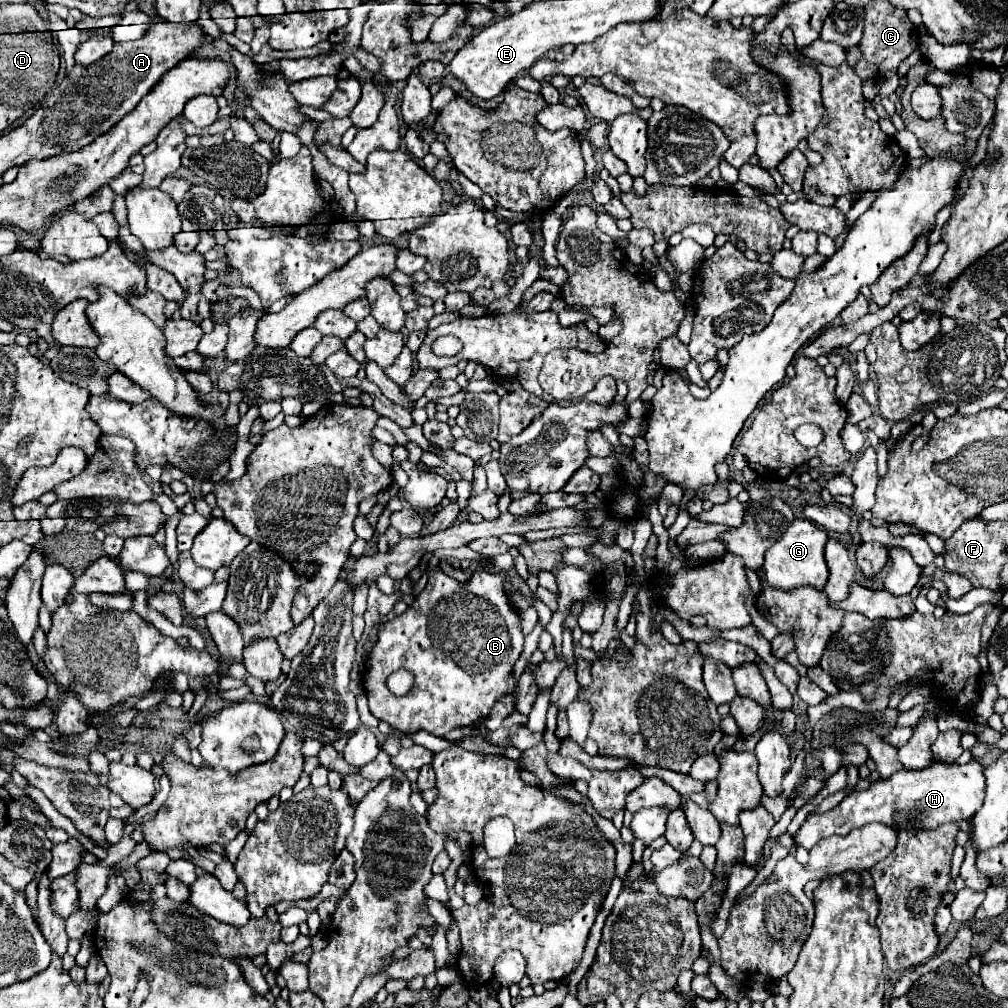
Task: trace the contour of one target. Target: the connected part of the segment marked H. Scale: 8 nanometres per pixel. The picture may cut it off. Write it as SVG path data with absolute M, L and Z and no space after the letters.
M972 759L966 765L932 763L928 769L896 771L890 779L872 781L866 791L854 791L844 797L840 805L826 813L816 813L804 821L794 835L796 843L810 849L820 839L830 835L848 835L856 827L868 823L884 823L896 831L900 829L934 829L948 821L970 821L984 801L984 765Z

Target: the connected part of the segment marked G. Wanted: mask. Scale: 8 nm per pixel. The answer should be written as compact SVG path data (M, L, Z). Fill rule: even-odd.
M796 519L788 531L764 553L764 575L768 579L768 585L776 587L776 589L798 589L804 585L816 587L816 589L824 589L824 581L828 581L828 565L824 561L824 545L828 543L828 533L820 527L816 527L814 523L810 523L808 519Z

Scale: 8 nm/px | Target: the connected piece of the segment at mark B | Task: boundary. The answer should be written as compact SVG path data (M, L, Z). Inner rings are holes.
M440 569L430 571L428 585L414 597L414 603L402 615L380 625L378 641L364 671L364 689L372 715L388 721L402 733L416 733L418 729L424 729L438 737L444 737L456 727L474 725L486 719L492 707L508 695L508 677L524 649L520 621L518 611L510 605L508 595L502 589L500 575L480 571L474 573L470 581L460 583ZM396 669L406 669L414 675L414 687L404 697L394 697L386 687L386 677Z

